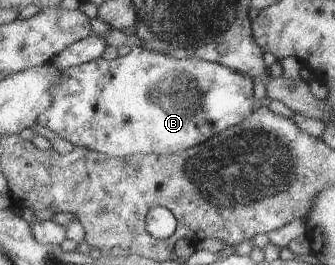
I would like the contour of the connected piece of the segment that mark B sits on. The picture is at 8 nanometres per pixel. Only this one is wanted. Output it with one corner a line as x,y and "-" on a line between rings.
134,47
127,55
116,56
113,60
97,58
61,70
57,83
49,89
51,105
36,117
36,123
73,146
113,157
129,154
171,155
209,139
226,127
241,123
254,110
252,89
252,78
218,63
197,58
170,58
162,53

